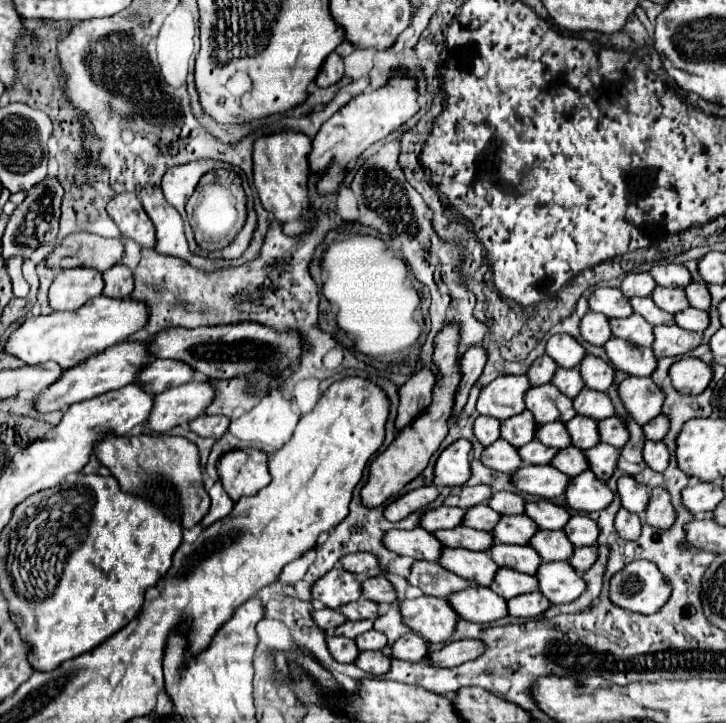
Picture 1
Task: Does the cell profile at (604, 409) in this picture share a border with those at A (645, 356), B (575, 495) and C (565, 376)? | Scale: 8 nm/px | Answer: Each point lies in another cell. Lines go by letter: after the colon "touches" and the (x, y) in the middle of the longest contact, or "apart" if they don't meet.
A: apart
B: apart
C: touches (579, 392)

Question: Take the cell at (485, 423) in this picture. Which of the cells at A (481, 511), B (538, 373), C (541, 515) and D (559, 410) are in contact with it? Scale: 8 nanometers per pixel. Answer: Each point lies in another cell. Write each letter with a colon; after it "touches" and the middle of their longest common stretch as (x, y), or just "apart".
A: apart
B: apart
C: apart
D: apart

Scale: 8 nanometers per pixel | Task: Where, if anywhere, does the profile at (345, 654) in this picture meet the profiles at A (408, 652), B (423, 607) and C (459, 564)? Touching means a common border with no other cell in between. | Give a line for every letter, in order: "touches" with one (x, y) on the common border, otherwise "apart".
A: apart
B: apart
C: apart

